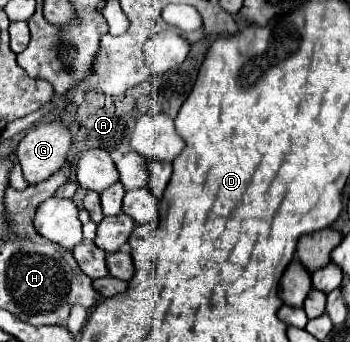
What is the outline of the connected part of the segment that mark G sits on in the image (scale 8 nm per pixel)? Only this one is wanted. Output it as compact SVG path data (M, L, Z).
M42 121L28 131L16 147L20 167L28 185L42 183L58 173L68 161L70 131L60 121Z

